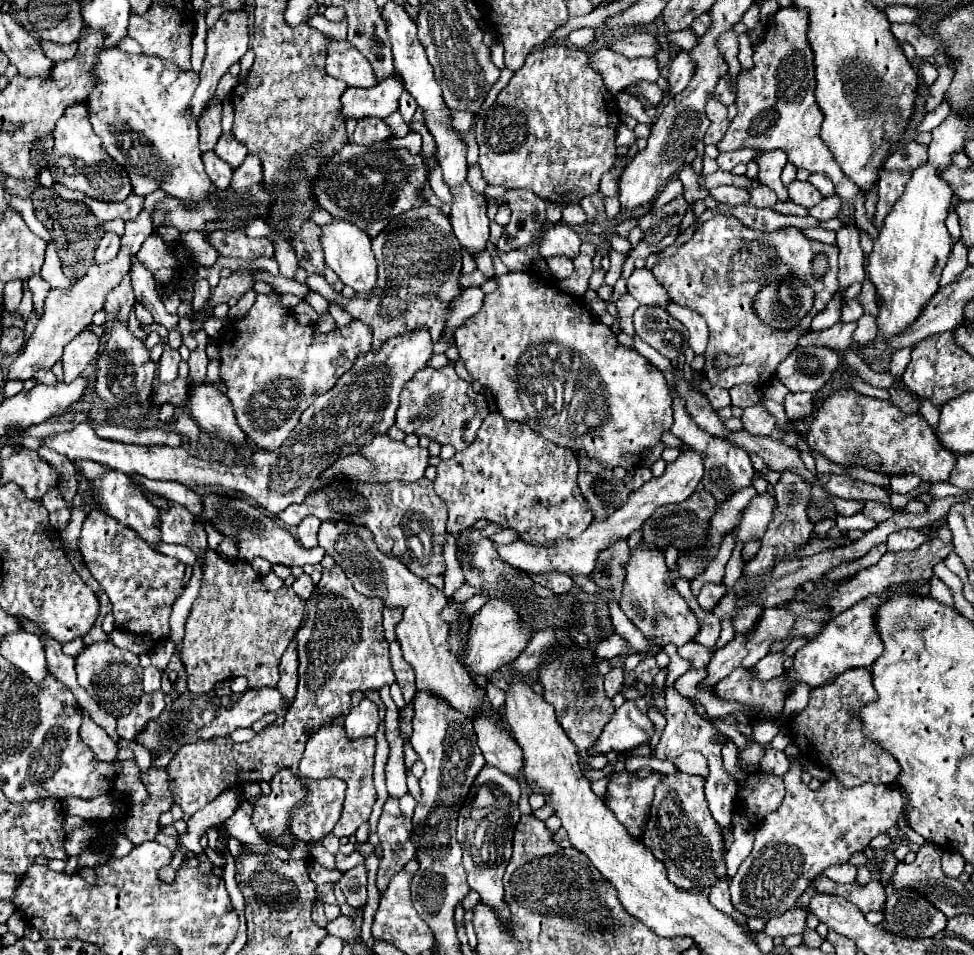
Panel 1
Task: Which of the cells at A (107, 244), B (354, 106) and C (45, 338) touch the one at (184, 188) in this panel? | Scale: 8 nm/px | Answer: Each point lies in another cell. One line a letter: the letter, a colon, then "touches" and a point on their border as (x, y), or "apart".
A: apart
B: apart
C: touches (155, 190)

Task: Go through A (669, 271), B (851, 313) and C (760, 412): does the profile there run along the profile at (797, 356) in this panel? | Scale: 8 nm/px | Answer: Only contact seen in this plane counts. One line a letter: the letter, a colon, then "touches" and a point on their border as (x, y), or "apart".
A: touches (782, 359)
B: apart
C: apart

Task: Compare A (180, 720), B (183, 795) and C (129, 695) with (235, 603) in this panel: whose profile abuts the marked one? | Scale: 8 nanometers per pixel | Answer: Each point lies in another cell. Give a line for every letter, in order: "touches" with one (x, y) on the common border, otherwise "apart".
A: touches (262, 687)
B: touches (301, 620)
C: apart

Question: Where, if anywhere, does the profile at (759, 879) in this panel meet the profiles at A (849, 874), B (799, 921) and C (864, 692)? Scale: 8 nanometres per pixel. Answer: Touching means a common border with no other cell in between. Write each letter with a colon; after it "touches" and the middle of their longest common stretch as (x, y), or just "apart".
A: touches (835, 864)
B: touches (779, 915)
C: touches (860, 783)

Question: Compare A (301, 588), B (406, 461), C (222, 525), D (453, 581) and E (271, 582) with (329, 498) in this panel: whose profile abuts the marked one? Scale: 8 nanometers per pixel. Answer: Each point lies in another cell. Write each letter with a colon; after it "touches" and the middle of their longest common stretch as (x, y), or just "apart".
A: apart
B: touches (366, 481)
C: touches (282, 522)
D: touches (443, 555)
E: apart

